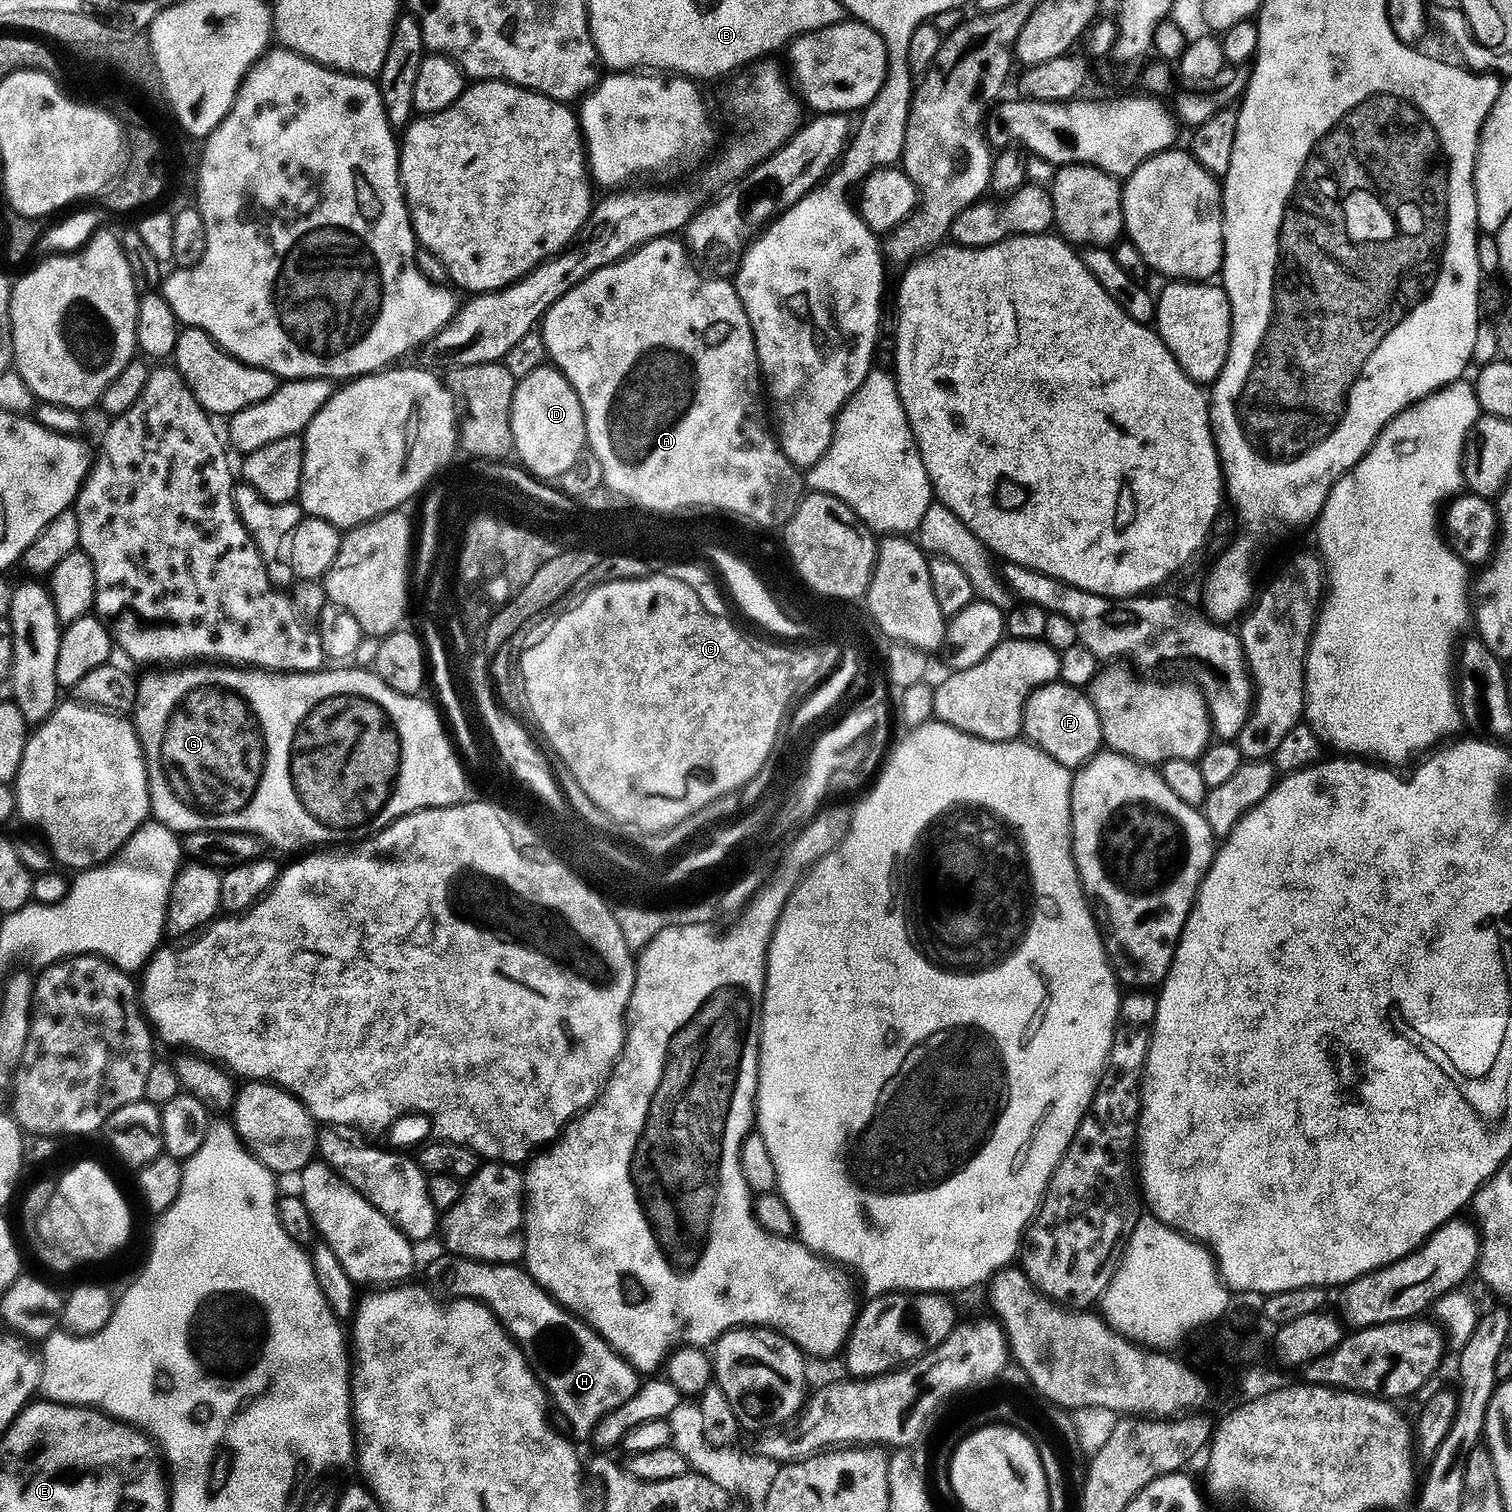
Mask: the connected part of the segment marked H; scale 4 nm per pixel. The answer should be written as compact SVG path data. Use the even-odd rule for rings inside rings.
M455 1254L443 1255L429 1266L427 1283L452 1300L479 1300L496 1315L500 1325L519 1344L555 1411L557 1408L568 1419L571 1435L577 1441L587 1441L606 1414L616 1412L618 1406L630 1402L630 1398L638 1394L641 1373L623 1360L590 1325L553 1300L523 1267L504 1264L508 1262L468 1260Z

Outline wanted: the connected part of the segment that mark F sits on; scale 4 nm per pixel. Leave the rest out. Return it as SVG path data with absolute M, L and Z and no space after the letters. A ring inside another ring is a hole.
M1059 682L1035 689L1025 704L1023 735L1037 748L1042 749L1054 762L1069 770L1079 770L1088 761L1096 757L1096 753L1104 748L1102 722L1098 722L1098 710L1094 710L1091 699L1081 689L1072 688Z

